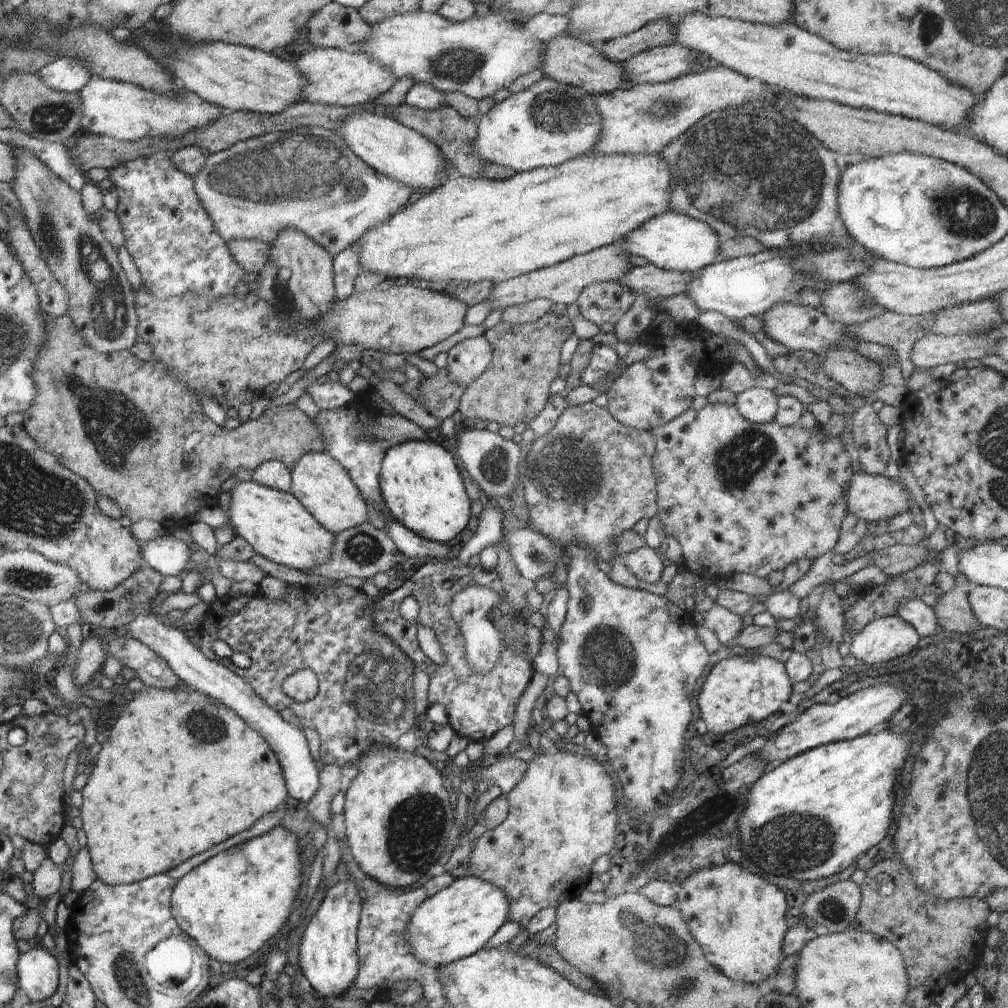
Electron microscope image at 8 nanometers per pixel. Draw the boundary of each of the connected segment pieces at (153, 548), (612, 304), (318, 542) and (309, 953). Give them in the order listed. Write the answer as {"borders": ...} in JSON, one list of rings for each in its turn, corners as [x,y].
{"borders":[[[[170,532],[140,546],[143,562],[164,577],[178,576],[188,566],[186,543]]],[[[603,281],[586,286],[580,296],[576,298],[581,316],[594,323],[616,323],[628,312],[635,300],[630,288],[622,286],[620,282]]],[[[250,480],[238,482],[230,488],[228,516],[235,536],[246,540],[256,555],[301,573],[330,562],[335,535],[324,530],[291,493],[260,486]]],[[[349,879],[330,886],[311,917],[300,944],[299,966],[302,973],[322,998],[340,997],[352,987],[360,967],[357,954],[358,926],[362,914],[362,898],[355,881]]]]}

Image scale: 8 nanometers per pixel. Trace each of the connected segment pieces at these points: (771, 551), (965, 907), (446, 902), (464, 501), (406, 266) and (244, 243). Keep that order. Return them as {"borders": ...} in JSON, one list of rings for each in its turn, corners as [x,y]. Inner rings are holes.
{"borders":[[[[707,404],[701,409],[688,408],[686,412],[678,414],[674,420],[664,422],[650,430],[654,436],[654,457],[652,470],[657,484],[656,506],[657,516],[665,526],[667,536],[673,536],[682,547],[683,566],[696,577],[705,580],[718,579],[720,574],[740,572],[751,574],[758,578],[768,578],[774,570],[783,570],[798,562],[800,558],[810,560],[821,558],[826,552],[830,552],[839,540],[843,519],[849,514],[848,502],[846,502],[846,488],[850,485],[850,478],[854,476],[851,457],[843,450],[839,438],[826,438],[820,432],[820,424],[812,430],[802,428],[800,423],[794,426],[780,426],[774,419],[768,423],[752,423],[740,415],[736,406],[730,404]]],[[[896,858],[874,864],[868,870],[866,880],[859,888],[861,904],[856,917],[850,924],[851,932],[856,930],[878,934],[900,950],[908,976],[908,990],[924,986],[931,994],[939,996],[948,985],[964,983],[967,976],[978,968],[978,964],[983,960],[986,948],[985,940],[989,930],[986,918],[991,909],[985,902],[976,900],[976,898],[942,900],[942,898],[930,896],[928,892],[916,888],[910,870]]],[[[469,873],[464,878],[454,880],[442,892],[426,898],[404,930],[404,940],[412,948],[410,954],[424,965],[444,966],[471,956],[485,948],[486,943],[505,924],[508,918],[508,898],[504,890],[492,882],[481,880]]],[[[442,440],[435,442],[404,442],[386,450],[380,472],[380,490],[390,515],[397,522],[412,530],[413,534],[431,542],[457,544],[458,536],[468,525],[471,514],[469,500],[462,478],[462,471],[454,453]]],[[[596,154],[585,155],[584,157],[568,160],[558,166],[548,166],[547,168],[536,168],[527,172],[514,174],[507,180],[489,180],[488,178],[478,176],[478,178],[465,178],[464,176],[454,176],[448,179],[442,186],[434,188],[432,192],[422,196],[416,203],[404,206],[398,210],[394,216],[388,216],[384,222],[376,224],[368,232],[364,232],[354,244],[360,244],[360,272],[363,274],[367,271],[380,274],[384,280],[393,280],[397,278],[407,278],[409,280],[418,280],[428,282],[430,288],[435,282],[466,282],[478,283],[488,280],[488,282],[499,282],[518,277],[528,272],[541,270],[560,262],[565,262],[574,256],[588,254],[592,250],[603,248],[604,246],[614,245],[616,240],[622,236],[630,234],[632,230],[640,228],[646,220],[669,212],[672,208],[670,204],[670,192],[672,192],[672,178],[668,172],[668,166],[660,154]]],[[[256,239],[228,240],[226,250],[238,262],[238,266],[248,274],[260,273],[270,260],[270,245]]]]}

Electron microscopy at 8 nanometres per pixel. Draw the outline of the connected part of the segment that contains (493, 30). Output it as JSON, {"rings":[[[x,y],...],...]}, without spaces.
{"rings":[[[416,10],[386,16],[372,24],[366,44],[354,44],[350,50],[392,70],[396,80],[408,76],[416,84],[430,84],[445,94],[460,92],[478,101],[493,97],[520,76],[540,69],[546,44],[558,36],[568,36],[568,32],[568,15],[540,13],[528,19],[511,20],[502,13],[491,12],[484,18],[475,15],[466,22],[456,23],[436,12]]]}

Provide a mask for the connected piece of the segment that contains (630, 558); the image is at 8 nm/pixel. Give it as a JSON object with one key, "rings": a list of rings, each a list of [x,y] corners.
{"rings":[[[644,546],[636,552],[622,556],[623,564],[638,581],[656,584],[660,581],[664,567],[663,556],[652,548]]]}

